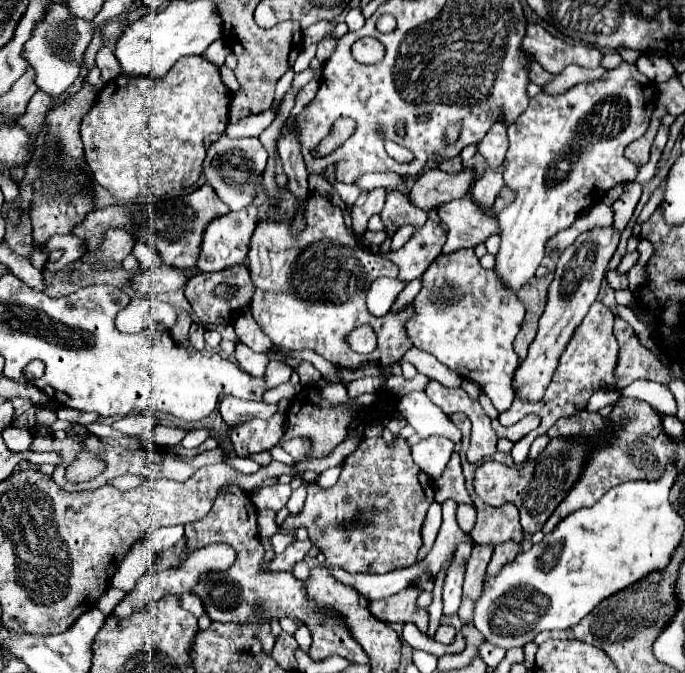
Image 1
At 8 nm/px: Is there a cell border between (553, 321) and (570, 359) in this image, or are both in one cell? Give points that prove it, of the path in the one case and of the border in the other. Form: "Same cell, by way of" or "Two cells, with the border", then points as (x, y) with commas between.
Two cells, with the border (555, 371), (559, 356), (562, 354), (562, 351), (565, 351), (566, 343), (569, 343), (569, 340), (573, 337), (573, 332), (577, 329), (577, 326)

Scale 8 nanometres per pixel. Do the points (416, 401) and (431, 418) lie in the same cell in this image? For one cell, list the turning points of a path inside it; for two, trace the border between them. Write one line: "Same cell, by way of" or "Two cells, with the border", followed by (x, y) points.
Same cell, by way of (422, 409)

